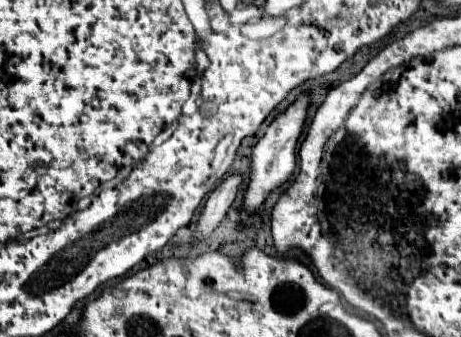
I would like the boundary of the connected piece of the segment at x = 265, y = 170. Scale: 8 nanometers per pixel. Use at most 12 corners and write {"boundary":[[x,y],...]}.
{"boundary":[[310,94],[280,114],[252,152],[244,214],[296,168]]}

